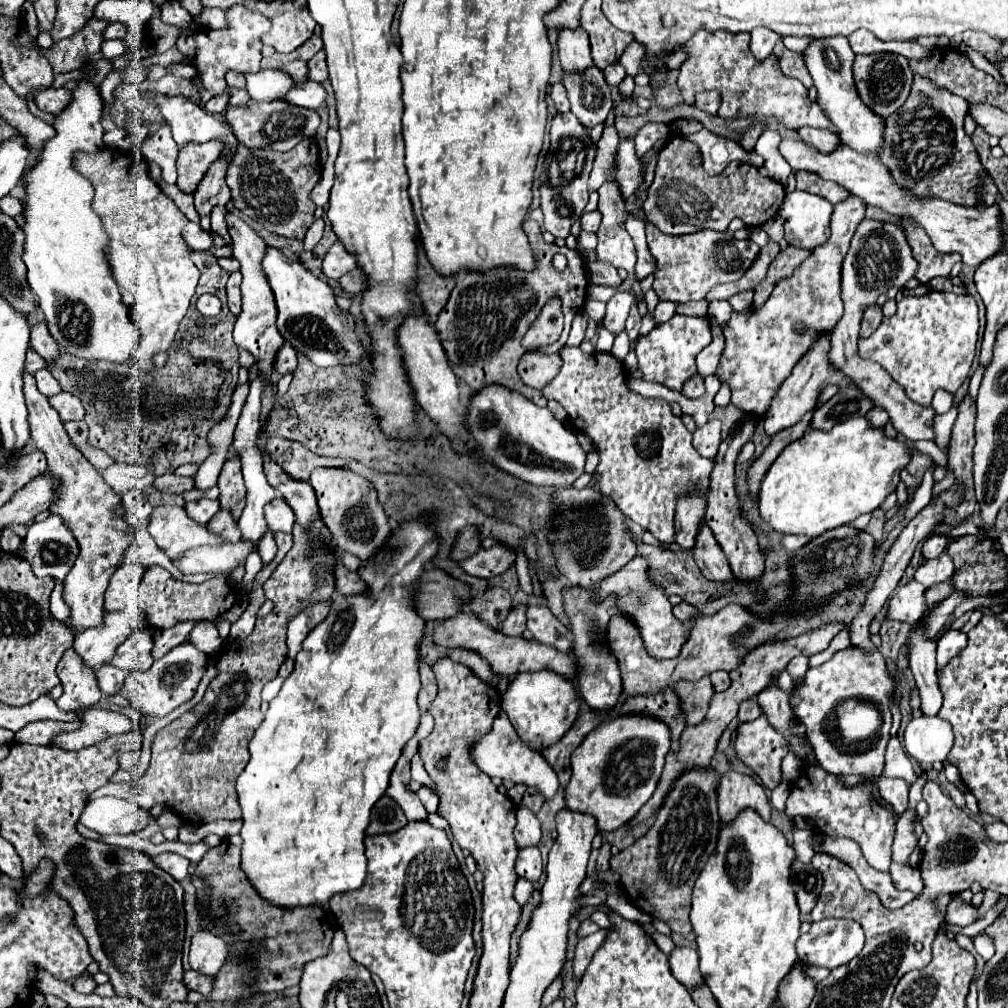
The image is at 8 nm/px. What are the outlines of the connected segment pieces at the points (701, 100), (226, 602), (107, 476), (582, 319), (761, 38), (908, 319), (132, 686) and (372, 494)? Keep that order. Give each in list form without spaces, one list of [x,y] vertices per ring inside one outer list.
[[[698,93],[694,105],[696,105],[698,109],[702,109],[702,111],[714,115],[714,113],[718,111],[718,103],[720,103],[718,99],[720,99],[718,93]]]
[[[148,565],[144,579],[138,585],[138,605],[146,613],[146,623],[158,631],[168,631],[180,621],[198,621],[198,619],[216,619],[226,613],[236,601],[236,595],[228,581],[210,579],[204,583],[184,583],[174,579],[164,567]]]
[[[110,465],[100,473],[104,481],[114,489],[118,497],[122,497],[128,489],[144,489],[154,481],[154,473],[148,467],[138,465]]]
[[[580,311],[580,317],[576,317],[574,323],[572,323],[572,329],[570,329],[570,337],[566,341],[566,347],[578,347],[582,343],[586,325],[588,325],[588,315],[584,311]]]
[[[754,29],[750,35],[752,35],[750,49],[752,49],[752,53],[754,53],[756,59],[766,59],[772,53],[776,41],[780,39],[770,29]]]
[[[928,291],[926,295],[922,297],[904,297],[898,301],[898,311],[896,315],[892,317],[884,317],[880,327],[870,335],[870,337],[860,337],[858,339],[858,347],[860,347],[860,357],[862,359],[870,359],[874,363],[880,363],[886,371],[890,371],[890,377],[908,393],[908,397],[920,405],[930,405],[932,403],[932,395],[936,393],[936,389],[946,389],[946,391],[952,391],[956,393],[956,389],[964,383],[964,379],[968,377],[968,371],[970,371],[970,365],[974,361],[974,351],[976,351],[976,341],[978,341],[978,305],[974,301],[972,295],[956,295],[956,293],[946,293],[946,291]]]
[[[190,641],[176,645],[172,651],[168,651],[162,659],[154,661],[154,665],[148,671],[132,671],[126,677],[124,683],[124,695],[130,699],[130,703],[142,711],[142,713],[152,713],[156,717],[168,715],[174,711],[178,705],[190,701],[196,693],[196,687],[206,673],[206,663],[208,655],[198,651]]]
[[[318,467],[310,475],[310,485],[316,491],[320,517],[332,533],[334,543],[340,549],[358,555],[362,561],[372,557],[390,535],[388,517],[378,501],[374,485],[348,467]]]

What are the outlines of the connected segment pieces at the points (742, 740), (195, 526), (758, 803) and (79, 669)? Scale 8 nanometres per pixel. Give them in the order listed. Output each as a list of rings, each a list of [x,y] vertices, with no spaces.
[[[764,715],[738,727],[736,753],[760,777],[766,789],[780,785],[782,759],[788,753],[788,741],[772,729]]]
[[[156,507],[150,513],[150,535],[170,559],[180,557],[188,549],[202,545],[222,545],[222,537],[212,533],[206,523],[196,523],[184,507]]]
[[[734,771],[724,773],[720,777],[716,793],[718,793],[720,819],[724,823],[730,823],[744,807],[756,809],[766,821],[770,821],[770,805],[764,787],[756,783],[756,779],[752,779],[750,775],[742,775]]]
[[[68,649],[68,653],[64,653],[64,657],[60,659],[60,665],[68,665],[68,679],[62,679],[64,693],[56,701],[56,705],[64,711],[76,711],[100,701],[102,697],[94,671],[84,669],[78,659],[80,657],[74,649]]]

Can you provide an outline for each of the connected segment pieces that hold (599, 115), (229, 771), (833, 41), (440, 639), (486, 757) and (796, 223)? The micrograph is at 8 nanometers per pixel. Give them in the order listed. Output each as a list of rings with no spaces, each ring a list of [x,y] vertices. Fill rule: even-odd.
[[[590,67],[584,73],[576,75],[564,73],[564,87],[572,103],[572,113],[584,127],[592,129],[606,121],[612,109],[612,99],[610,99],[610,87],[604,81],[600,69]]]
[[[296,523],[294,547],[262,585],[264,595],[274,603],[274,609],[256,621],[250,637],[240,641],[226,641],[220,651],[218,675],[208,685],[204,699],[192,711],[184,713],[156,733],[148,771],[130,787],[128,783],[108,783],[94,791],[90,799],[114,795],[128,799],[142,809],[162,805],[166,809],[170,807],[182,821],[186,819],[196,825],[218,819],[240,819],[242,813],[238,805],[236,779],[248,765],[248,741],[264,721],[260,711],[260,691],[268,679],[276,677],[278,667],[288,655],[286,621],[312,601],[332,599],[332,569],[332,555],[326,553],[314,535],[304,535],[304,529]]]
[[[824,37],[814,39],[810,47],[804,51],[806,55],[806,67],[814,79],[814,87],[818,89],[816,103],[832,125],[838,129],[838,137],[844,145],[852,147],[858,153],[874,153],[880,159],[880,149],[884,149],[884,119],[876,117],[864,101],[860,101],[860,95],[856,93],[852,65],[854,65],[854,53],[848,45],[846,37]]]
[[[460,611],[456,617],[444,621],[444,625],[436,627],[434,631],[434,641],[438,645],[444,647],[466,647],[466,649],[474,649],[480,655],[484,655],[492,667],[494,673],[498,675],[512,675],[518,671],[540,671],[542,667],[550,667],[552,671],[574,679],[574,655],[572,653],[560,653],[554,647],[542,645],[534,639],[524,639],[524,637],[508,637],[488,625],[484,625],[484,621],[480,621],[478,617]]]
[[[504,711],[494,719],[492,731],[484,735],[480,743],[472,745],[472,757],[480,771],[484,771],[486,775],[508,779],[512,783],[522,783],[528,789],[536,789],[536,795],[544,797],[544,801],[550,801],[560,787],[554,769],[548,765],[548,761],[544,761],[540,753],[530,749],[528,745],[524,745],[524,741],[520,741],[520,737],[516,737],[512,723],[508,721],[508,717],[504,717]]]
[[[792,191],[786,195],[780,207],[784,219],[784,239],[798,249],[814,249],[830,237],[832,205],[822,197],[804,191]]]

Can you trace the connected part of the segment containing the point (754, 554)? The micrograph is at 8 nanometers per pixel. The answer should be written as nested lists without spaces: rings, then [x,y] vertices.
[[[748,417],[744,423],[740,423],[740,425],[734,427],[734,431],[732,431],[732,435],[728,439],[724,439],[720,443],[720,449],[718,449],[718,455],[716,455],[716,465],[714,465],[712,477],[710,477],[710,491],[708,491],[708,499],[706,499],[708,501],[706,503],[708,505],[708,511],[706,511],[704,521],[712,529],[716,541],[720,543],[722,551],[728,557],[728,563],[732,567],[732,573],[738,579],[756,579],[764,571],[764,557],[760,553],[758,539],[756,539],[754,531],[742,519],[740,507],[738,507],[738,499],[736,499],[736,491],[734,491],[734,465],[736,465],[736,459],[740,455],[742,445],[746,441],[750,441],[750,437],[754,435],[756,423],[760,419],[764,419],[764,417]]]

